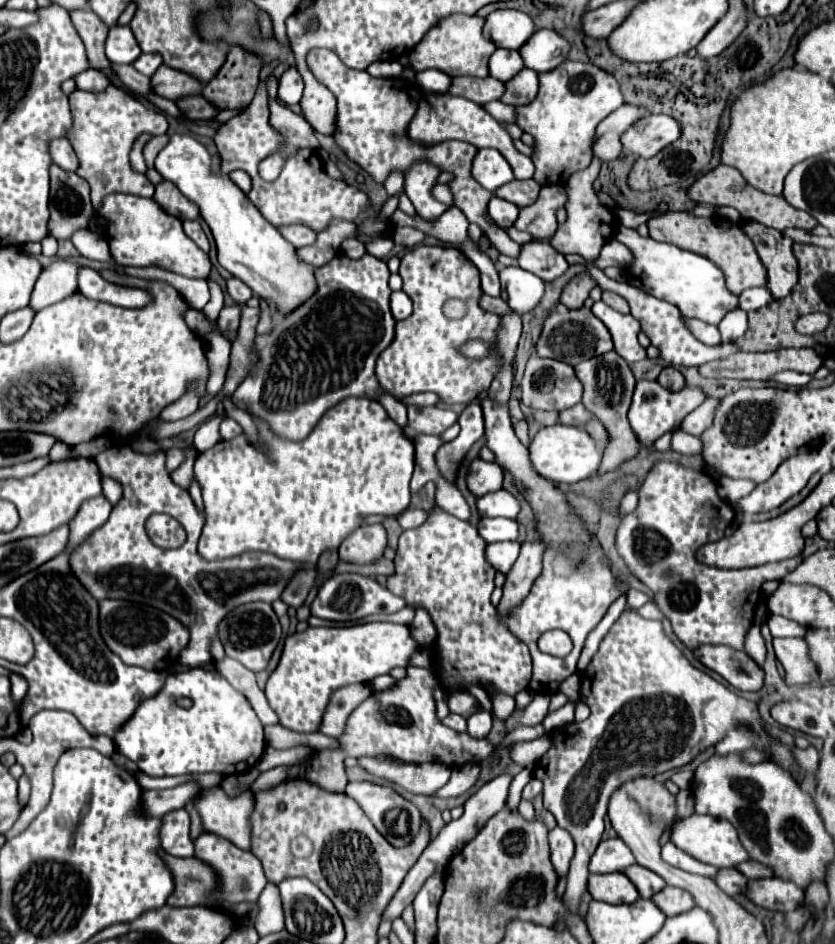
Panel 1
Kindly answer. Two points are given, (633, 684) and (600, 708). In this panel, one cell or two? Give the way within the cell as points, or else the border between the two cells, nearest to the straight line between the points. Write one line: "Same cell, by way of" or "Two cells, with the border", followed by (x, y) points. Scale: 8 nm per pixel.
Same cell, by way of (621, 700)

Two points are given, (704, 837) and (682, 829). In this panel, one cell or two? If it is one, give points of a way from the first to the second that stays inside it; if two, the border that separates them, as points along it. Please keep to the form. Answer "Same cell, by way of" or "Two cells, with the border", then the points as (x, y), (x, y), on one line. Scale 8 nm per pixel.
Same cell, by way of (693, 834)

